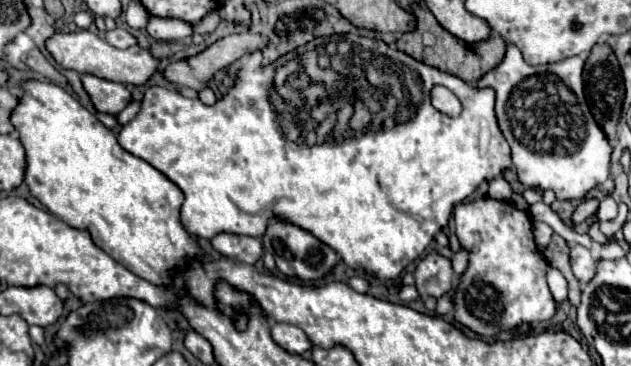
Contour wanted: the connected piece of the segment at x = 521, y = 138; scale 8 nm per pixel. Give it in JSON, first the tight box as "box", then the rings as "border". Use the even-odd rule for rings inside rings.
{"box":[476,44,612,200],"border":[[[508,44],[504,60],[476,84],[496,92],[496,120],[512,148],[518,180],[526,188],[550,188],[558,200],[582,200],[610,176],[612,146],[586,104],[582,68],[584,60],[580,56],[548,66],[532,66],[524,62],[514,44]]]}

